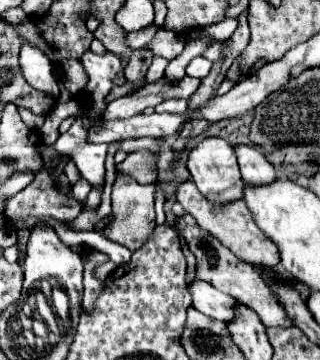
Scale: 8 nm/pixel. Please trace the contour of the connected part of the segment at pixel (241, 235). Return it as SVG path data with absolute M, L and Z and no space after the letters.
M190 180L178 184L175 197L180 201L180 205L184 207L184 211L190 213L204 231L208 231L208 233L212 233L216 239L220 239L222 245L228 247L228 249L230 249L236 257L240 257L242 261L248 261L248 263L252 263L252 265L266 265L266 267L268 267L268 265L270 265L270 267L278 265L280 257L278 257L276 245L256 227L256 223L254 223L248 207L246 207L246 203L244 203L242 199L228 203L228 207L226 207L226 205L214 207L214 205L210 205L208 199L202 199L202 193L196 189L195 183Z

